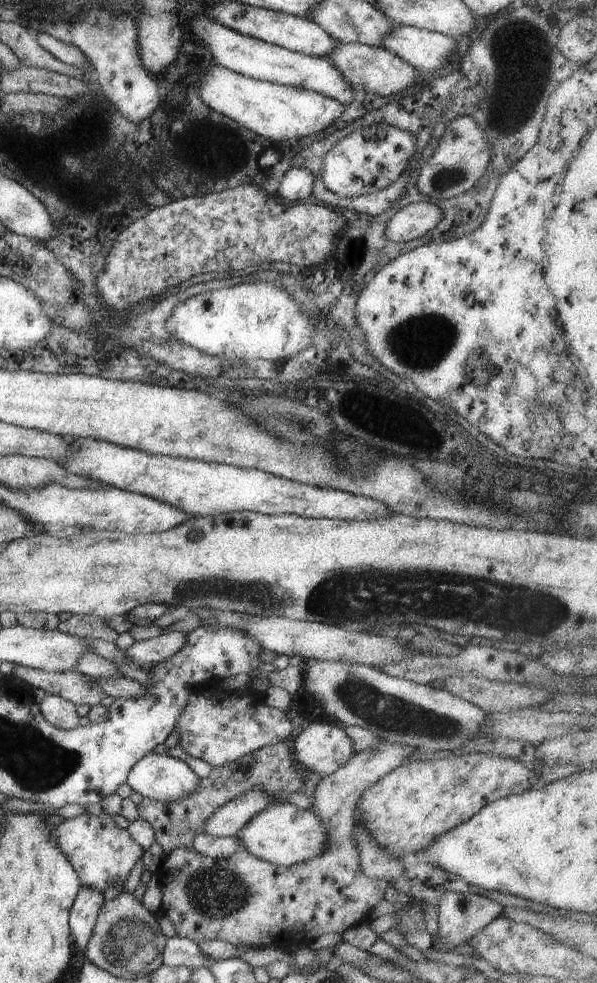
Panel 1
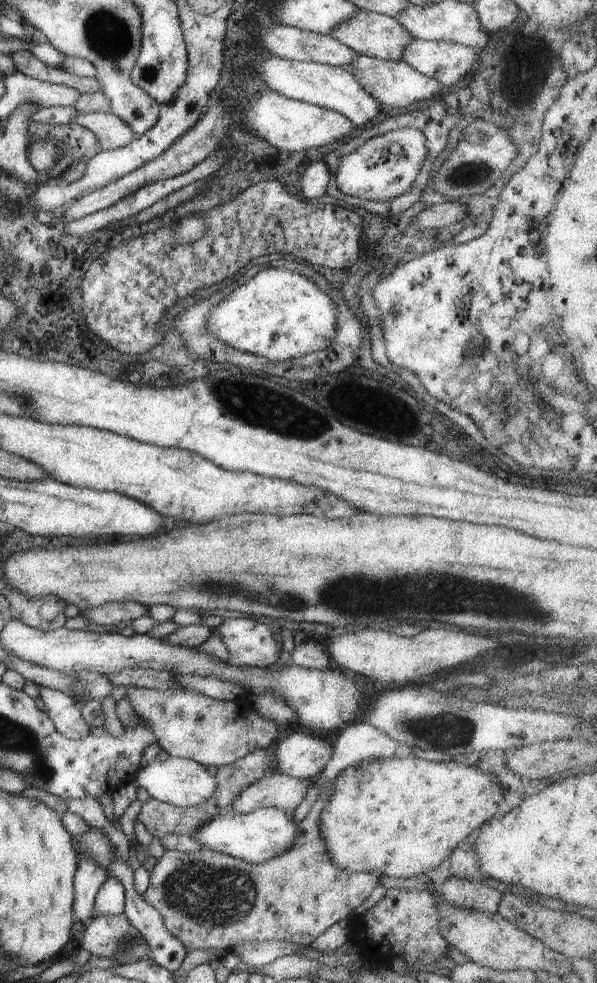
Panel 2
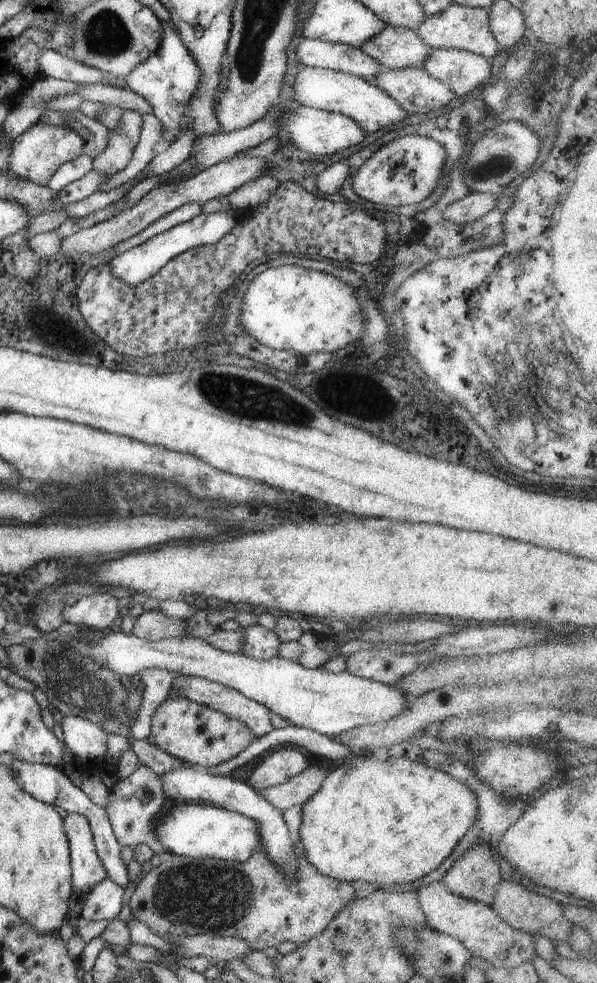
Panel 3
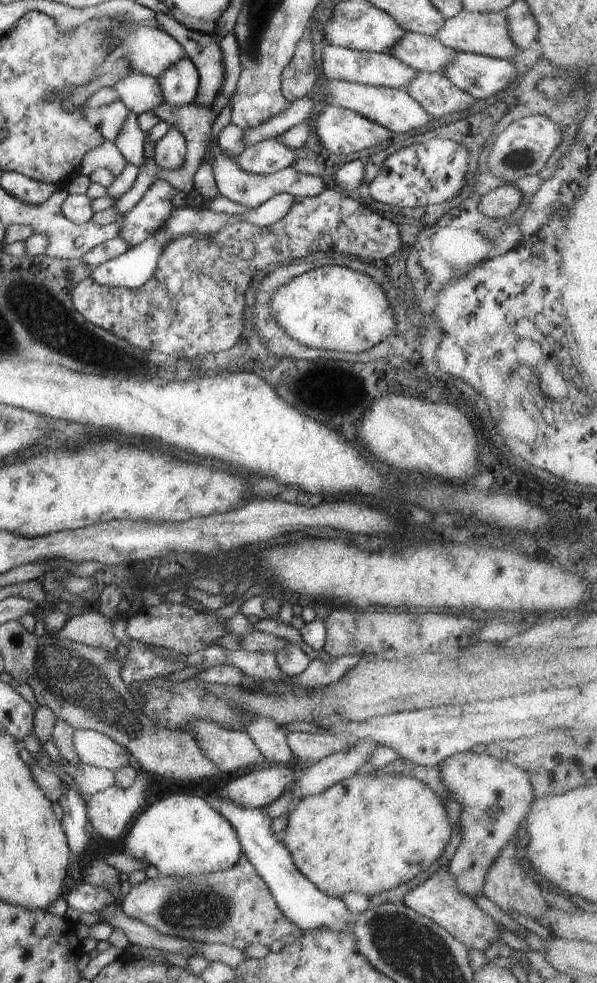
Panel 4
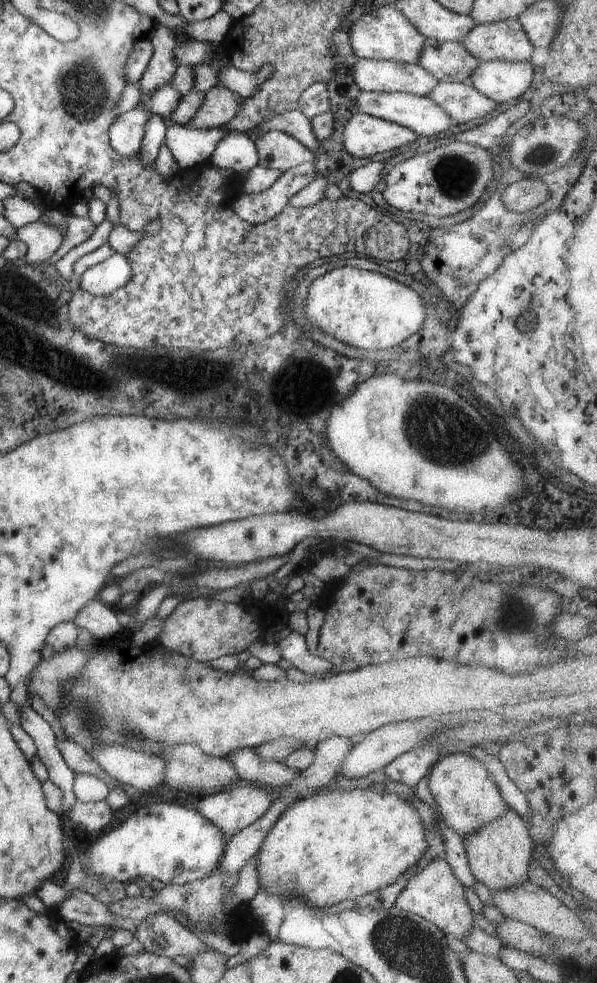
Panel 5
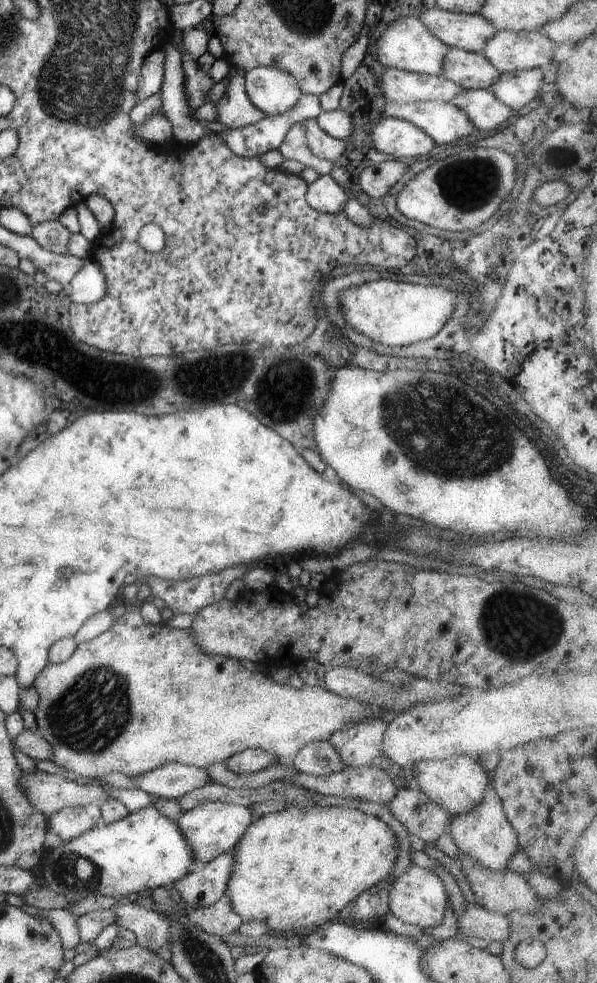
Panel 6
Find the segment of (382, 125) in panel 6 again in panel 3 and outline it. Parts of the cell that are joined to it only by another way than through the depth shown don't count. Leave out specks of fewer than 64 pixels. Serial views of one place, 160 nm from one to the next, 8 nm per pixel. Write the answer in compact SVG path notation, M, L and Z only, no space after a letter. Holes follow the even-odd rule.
M287 106L286 109L290 109L290 113L293 117L289 117L289 127L284 135L287 140L293 142L293 146L297 150L313 155L331 155L333 152L339 152L339 150L345 150L349 146L355 146L367 140L367 135L357 124L349 119L347 116L333 113L330 111L323 111L315 109L313 107Z

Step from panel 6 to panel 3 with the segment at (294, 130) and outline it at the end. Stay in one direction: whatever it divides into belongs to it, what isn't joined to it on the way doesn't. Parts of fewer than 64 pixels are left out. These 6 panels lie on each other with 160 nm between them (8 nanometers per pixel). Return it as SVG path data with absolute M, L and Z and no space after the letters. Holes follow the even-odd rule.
M243 156L243 158L231 158L230 160L223 160L216 163L207 169L186 178L180 180L173 186L167 183L159 184L152 190L149 190L139 202L135 202L131 208L123 210L121 213L117 213L115 216L111 216L108 220L99 222L91 227L79 230L66 238L61 239L61 246L58 249L58 254L85 254L85 255L97 255L99 252L111 249L115 244L120 241L126 240L135 234L138 234L141 230L145 229L175 208L179 208L183 204L197 202L197 204L203 204L213 198L219 196L226 197L229 192L233 192L235 188L239 188L245 182L258 178L263 172L263 166L265 164L264 158Z

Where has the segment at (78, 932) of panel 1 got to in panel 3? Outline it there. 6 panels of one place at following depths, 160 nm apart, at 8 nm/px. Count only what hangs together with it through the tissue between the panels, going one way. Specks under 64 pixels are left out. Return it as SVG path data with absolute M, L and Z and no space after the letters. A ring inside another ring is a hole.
M76 813L66 815L62 822L69 842L71 893L91 892L101 880L106 878L105 870L95 851L87 820Z

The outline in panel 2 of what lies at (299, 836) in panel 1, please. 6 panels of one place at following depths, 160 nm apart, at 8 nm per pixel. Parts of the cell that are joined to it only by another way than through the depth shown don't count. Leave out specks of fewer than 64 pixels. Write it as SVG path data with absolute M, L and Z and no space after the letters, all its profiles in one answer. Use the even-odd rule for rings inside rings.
M264 807L245 814L235 814L227 808L223 814L209 818L201 824L193 838L204 848L242 859L244 862L261 863L273 856L287 852L287 848L295 842L297 824L291 812L281 808Z

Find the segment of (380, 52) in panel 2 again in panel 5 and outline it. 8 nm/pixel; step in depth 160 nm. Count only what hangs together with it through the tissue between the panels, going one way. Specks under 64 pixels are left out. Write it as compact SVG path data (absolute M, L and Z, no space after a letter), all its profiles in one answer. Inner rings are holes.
M429 37L416 61L438 81L467 82L468 76L477 68L480 59L473 56L459 42L440 41Z

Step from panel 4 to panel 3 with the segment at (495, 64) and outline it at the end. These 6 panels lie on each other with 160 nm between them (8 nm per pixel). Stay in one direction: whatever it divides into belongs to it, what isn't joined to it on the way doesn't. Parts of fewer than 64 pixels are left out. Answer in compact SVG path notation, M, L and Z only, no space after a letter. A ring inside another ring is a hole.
M432 48L421 68L429 76L444 82L458 97L488 82L495 63L469 51Z

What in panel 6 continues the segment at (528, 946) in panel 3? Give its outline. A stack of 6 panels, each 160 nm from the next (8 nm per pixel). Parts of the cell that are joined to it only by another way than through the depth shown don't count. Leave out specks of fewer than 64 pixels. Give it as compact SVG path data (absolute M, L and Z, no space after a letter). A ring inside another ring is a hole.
M411 864L411 866L390 884L388 890L388 913L405 924L415 924L421 929L437 926L443 920L443 909L447 895L441 880L429 870Z

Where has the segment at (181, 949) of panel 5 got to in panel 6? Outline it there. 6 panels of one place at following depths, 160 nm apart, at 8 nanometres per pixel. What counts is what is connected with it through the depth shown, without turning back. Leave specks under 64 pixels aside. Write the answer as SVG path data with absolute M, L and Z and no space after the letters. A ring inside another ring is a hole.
M131 899L118 901L109 909L119 929L132 932L136 944L155 951L168 944L170 928L168 922L157 911L132 904Z

